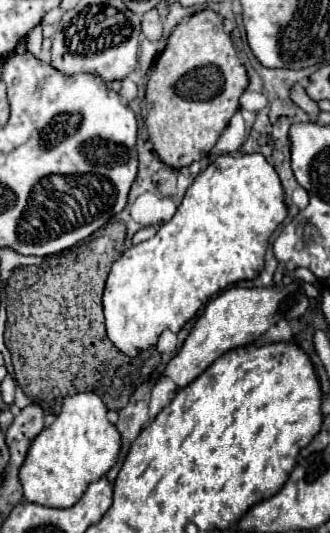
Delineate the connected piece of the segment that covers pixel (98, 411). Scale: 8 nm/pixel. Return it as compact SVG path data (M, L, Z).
M95 393L67 397L55 423L45 427L37 439L33 439L25 463L21 465L19 479L25 501L57 509L73 507L85 493L87 485L101 479L115 465L119 445L121 435L109 423L107 409Z

